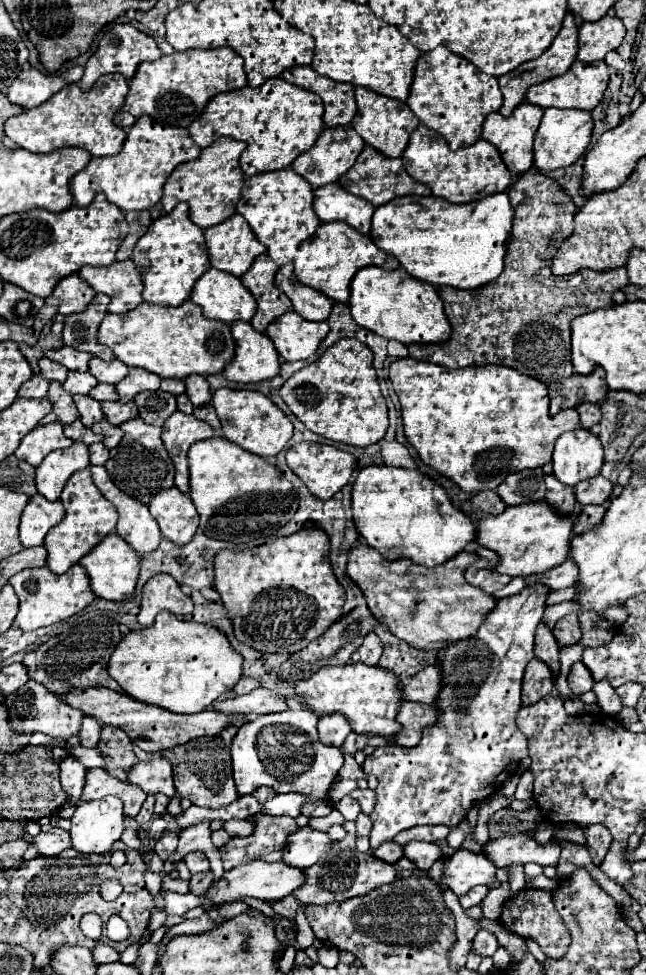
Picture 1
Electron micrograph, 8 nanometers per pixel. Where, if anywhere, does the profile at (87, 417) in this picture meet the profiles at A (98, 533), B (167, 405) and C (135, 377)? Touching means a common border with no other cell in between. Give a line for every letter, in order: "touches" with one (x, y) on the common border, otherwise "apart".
A: apart
B: apart
C: apart

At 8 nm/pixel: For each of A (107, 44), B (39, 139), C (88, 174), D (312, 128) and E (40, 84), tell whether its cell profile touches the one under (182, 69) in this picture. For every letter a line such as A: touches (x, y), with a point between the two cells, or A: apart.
A: touches (144, 61)
B: touches (120, 108)
C: touches (155, 121)
D: touches (213, 97)
E: apart

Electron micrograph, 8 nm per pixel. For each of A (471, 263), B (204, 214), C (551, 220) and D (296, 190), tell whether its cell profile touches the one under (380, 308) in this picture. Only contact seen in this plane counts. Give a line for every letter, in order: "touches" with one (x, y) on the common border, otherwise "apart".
A: touches (417, 279)
B: apart
C: touches (447, 319)
D: apart

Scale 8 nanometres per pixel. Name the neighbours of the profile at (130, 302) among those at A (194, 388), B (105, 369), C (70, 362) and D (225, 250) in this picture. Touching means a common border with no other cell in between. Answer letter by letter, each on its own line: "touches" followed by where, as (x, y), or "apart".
A: apart
B: apart
C: apart
D: apart

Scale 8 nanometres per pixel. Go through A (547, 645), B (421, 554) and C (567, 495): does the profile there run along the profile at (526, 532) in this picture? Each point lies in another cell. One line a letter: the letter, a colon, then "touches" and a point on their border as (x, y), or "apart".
A: apart
B: touches (476, 532)
C: touches (558, 509)

